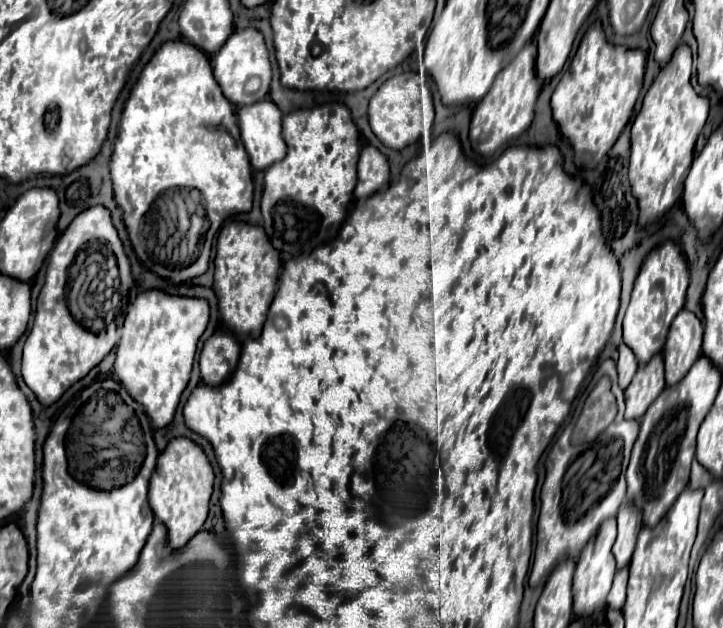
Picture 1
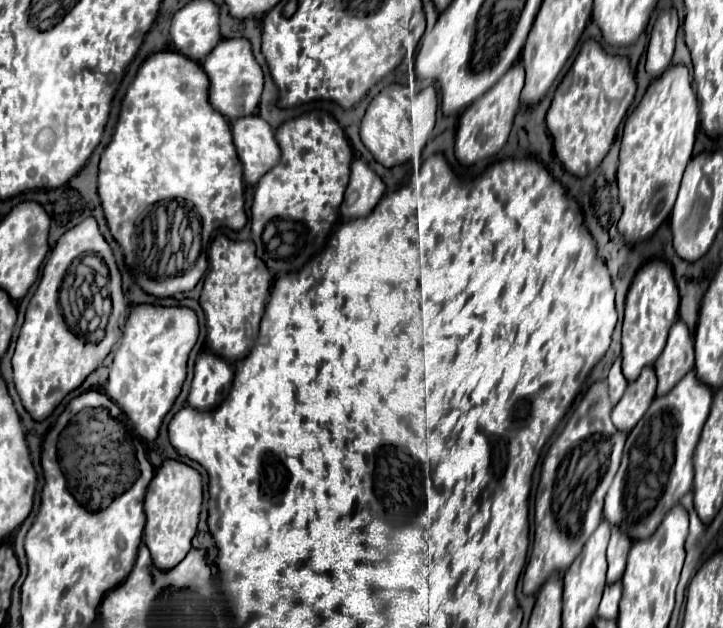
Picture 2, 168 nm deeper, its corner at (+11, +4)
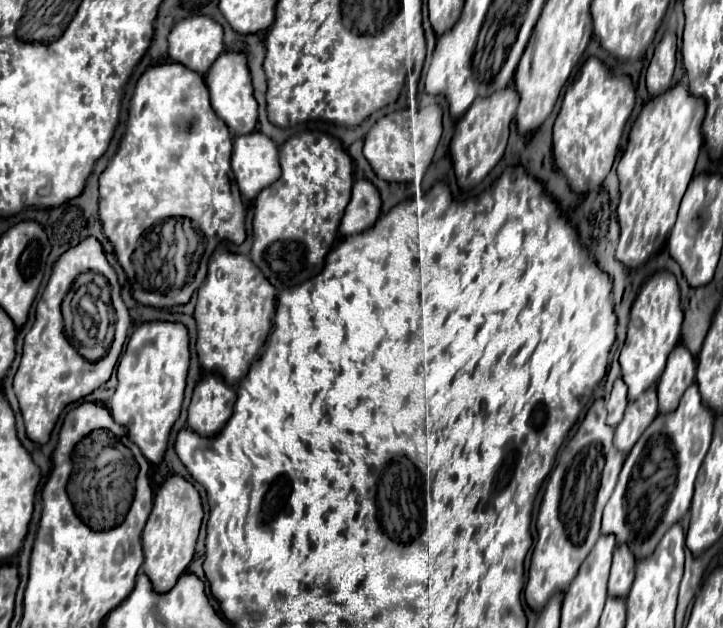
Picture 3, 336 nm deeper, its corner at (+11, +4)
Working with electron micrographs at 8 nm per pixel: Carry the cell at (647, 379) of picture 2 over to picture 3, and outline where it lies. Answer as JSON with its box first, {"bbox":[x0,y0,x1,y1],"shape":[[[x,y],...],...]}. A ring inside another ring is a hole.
{"bbox":[613,386,659,454],"shape":[[[651,386],[649,390],[645,390],[645,394],[641,394],[641,398],[637,398],[637,402],[629,402],[625,410],[625,418],[615,428],[615,440],[613,440],[615,448],[629,454],[637,438],[657,416],[657,412],[659,412],[657,392],[655,392],[655,386]]]}

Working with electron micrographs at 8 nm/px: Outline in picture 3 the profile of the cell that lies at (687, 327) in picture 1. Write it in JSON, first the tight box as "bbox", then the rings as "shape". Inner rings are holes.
{"bbox":[657,344,695,412],"shape":[[[677,344],[677,350],[669,354],[669,366],[665,366],[665,374],[661,374],[661,382],[657,384],[659,410],[671,412],[677,408],[681,394],[695,380],[695,358],[683,346]]]}

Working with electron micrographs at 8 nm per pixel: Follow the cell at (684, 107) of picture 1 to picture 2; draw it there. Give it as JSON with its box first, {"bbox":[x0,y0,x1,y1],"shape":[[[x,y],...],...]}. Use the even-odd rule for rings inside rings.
{"bbox":[617,66,699,244],"shape":[[[671,66],[661,78],[657,78],[657,82],[653,82],[647,88],[643,100],[625,122],[619,168],[617,168],[617,184],[619,184],[619,204],[623,208],[623,214],[619,218],[619,234],[627,244],[637,244],[641,240],[651,238],[655,230],[671,214],[683,172],[693,156],[697,128],[699,128],[699,102],[691,88],[689,72],[685,66]]]}

